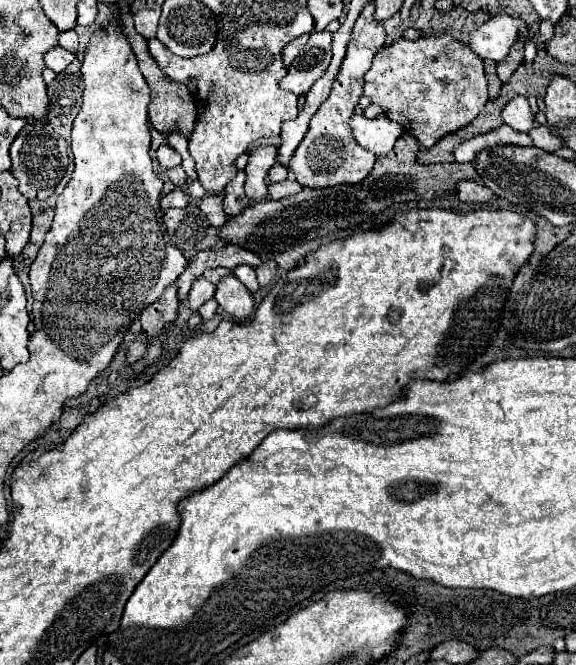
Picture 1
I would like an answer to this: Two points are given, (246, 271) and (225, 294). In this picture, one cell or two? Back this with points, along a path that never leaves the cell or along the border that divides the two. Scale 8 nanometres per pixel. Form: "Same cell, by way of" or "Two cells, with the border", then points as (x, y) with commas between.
Two cells, with the border (233, 272), (234, 276), (253, 293)

